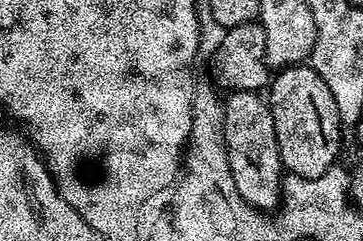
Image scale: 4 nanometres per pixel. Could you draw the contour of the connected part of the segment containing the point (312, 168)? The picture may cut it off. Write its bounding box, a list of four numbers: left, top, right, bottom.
[269,65,345,179]

